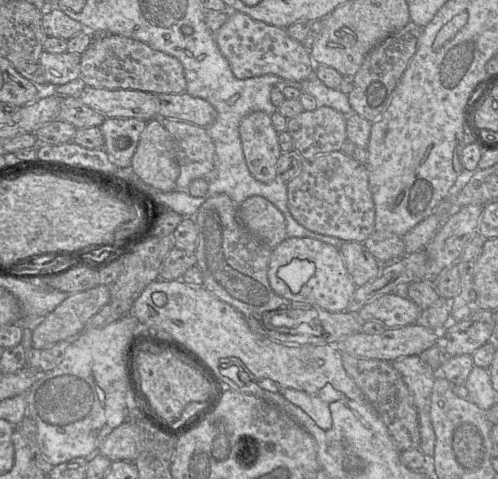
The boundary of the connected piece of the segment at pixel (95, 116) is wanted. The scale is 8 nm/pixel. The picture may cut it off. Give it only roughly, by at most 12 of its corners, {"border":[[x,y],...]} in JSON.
{"border":[[78,96],[63,97],[57,120],[77,130],[100,127],[105,116]]}

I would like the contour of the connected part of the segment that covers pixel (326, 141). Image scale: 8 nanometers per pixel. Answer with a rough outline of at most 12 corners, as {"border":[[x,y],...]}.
{"border":[[319,105],[288,119],[303,159],[340,151],[347,115]]}

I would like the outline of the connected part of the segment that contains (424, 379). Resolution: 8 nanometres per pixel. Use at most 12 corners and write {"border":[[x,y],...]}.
{"border":[[438,340],[391,362],[413,398],[418,448],[433,457],[431,392],[444,353]]}

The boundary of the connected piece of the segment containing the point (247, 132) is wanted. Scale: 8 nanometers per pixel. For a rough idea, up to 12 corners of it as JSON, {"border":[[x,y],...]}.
{"border":[[251,112],[239,126],[251,175],[277,178],[282,151],[269,114]]}

